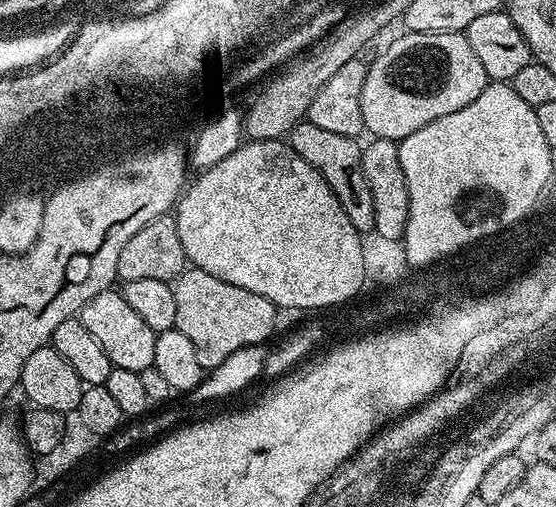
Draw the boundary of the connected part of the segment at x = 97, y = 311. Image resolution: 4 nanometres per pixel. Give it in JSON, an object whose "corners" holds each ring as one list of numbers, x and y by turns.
{"corners":[[107,289,96,293,92,301,82,306,80,318,88,333,96,337,100,349,104,349,111,367,142,372,154,365,156,332,136,313,136,309,132,309,132,305,128,305,128,301,124,301,121,290]]}

